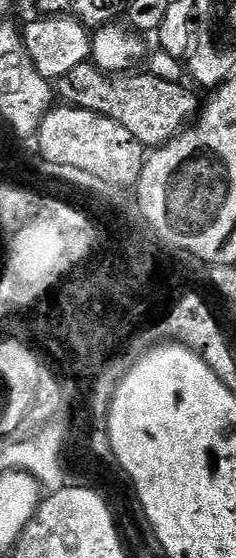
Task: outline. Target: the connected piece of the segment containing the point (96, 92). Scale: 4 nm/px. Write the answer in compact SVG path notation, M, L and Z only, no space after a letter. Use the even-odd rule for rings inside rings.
M88 61L76 65L74 69L69 69L69 73L65 73L57 80L57 95L58 98L59 95L63 98L60 100L68 107L80 107L86 111L101 113L105 117L117 121L117 125L125 125L125 129L129 129L129 133L133 133L133 137L137 137L137 141L141 141L144 148L158 149L164 143L174 139L198 116L201 110L201 99L198 99L189 88L183 87L182 82L161 81L161 77L153 77L150 73L135 74L139 73L103 71L100 67L96 67L94 62Z

